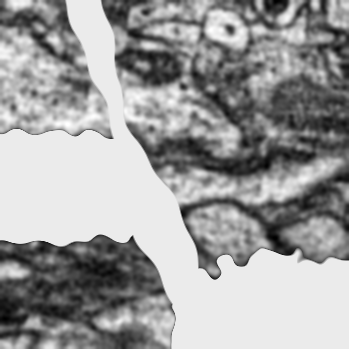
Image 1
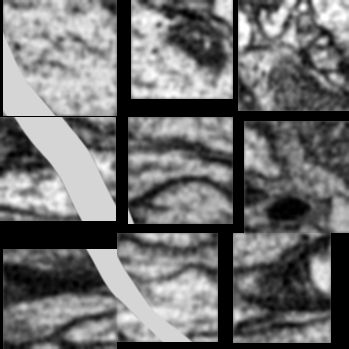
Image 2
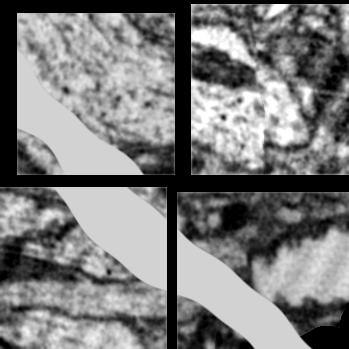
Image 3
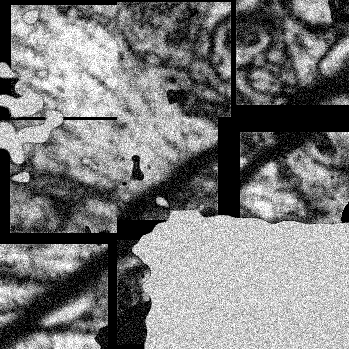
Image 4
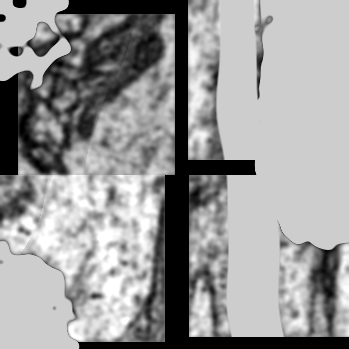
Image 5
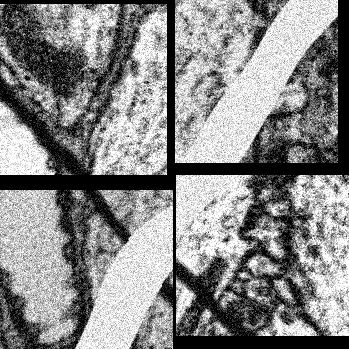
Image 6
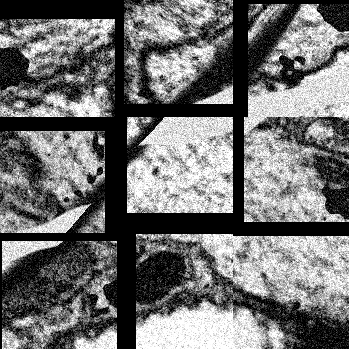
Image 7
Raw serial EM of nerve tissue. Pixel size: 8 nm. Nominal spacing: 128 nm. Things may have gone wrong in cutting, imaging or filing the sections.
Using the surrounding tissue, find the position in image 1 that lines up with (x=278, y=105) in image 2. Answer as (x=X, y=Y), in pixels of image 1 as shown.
(x=292, y=113)

